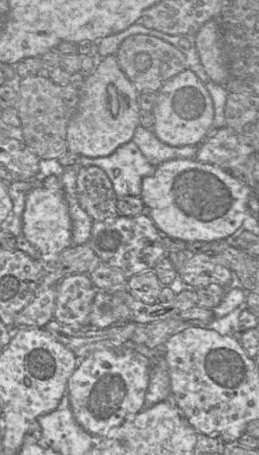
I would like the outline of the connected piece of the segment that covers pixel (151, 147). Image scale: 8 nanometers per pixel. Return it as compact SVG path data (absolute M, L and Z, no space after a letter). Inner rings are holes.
M138 126L133 138L126 144L118 147L107 157L88 158L80 156L79 167L97 166L105 171L109 177L115 194L118 198L124 196L140 197L142 192L142 179L154 175L156 167L160 164L173 159L193 159L199 149L199 145L173 147L160 141L152 130ZM119 169L119 175L114 175L114 170Z

